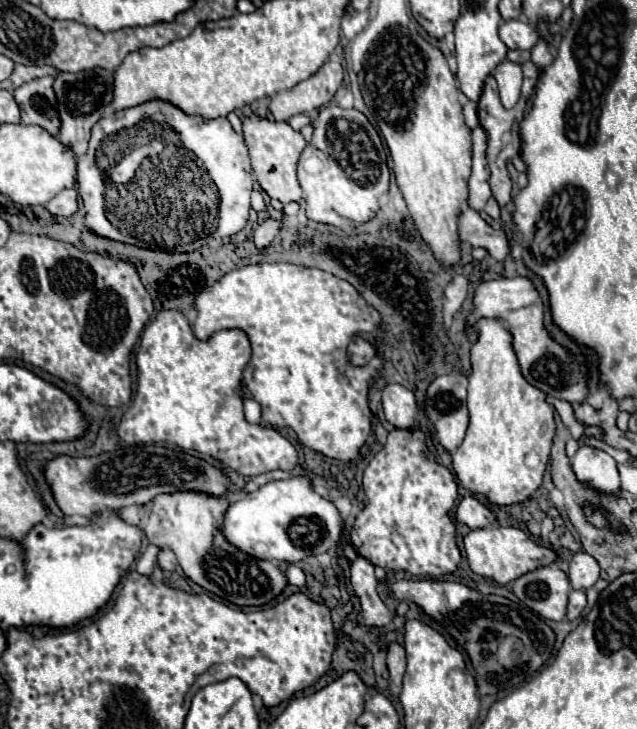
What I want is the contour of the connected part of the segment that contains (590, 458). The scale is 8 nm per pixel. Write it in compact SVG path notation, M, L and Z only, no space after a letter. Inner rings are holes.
M583 446L575 454L575 476L587 488L593 488L599 494L617 496L621 492L621 480L615 460L603 450Z

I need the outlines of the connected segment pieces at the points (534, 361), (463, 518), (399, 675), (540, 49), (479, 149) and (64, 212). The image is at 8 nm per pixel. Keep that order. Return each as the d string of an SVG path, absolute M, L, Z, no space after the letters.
M499 278L483 280L473 294L473 310L465 320L465 336L469 342L479 338L477 324L483 318L505 320L507 330L511 332L511 346L517 354L521 372L525 380L543 390L549 396L567 400L571 404L581 404L587 396L587 366L585 356L571 356L555 340L549 338L543 326L543 302L527 278Z
M473 496L461 498L457 512L455 512L455 518L457 518L457 522L461 522L469 528L485 528L495 522L493 512Z
M395 642L389 644L389 652L387 652L387 668L389 668L389 676L391 676L389 692L395 700L401 694L401 680L403 680L403 674L405 674L405 666L407 666L405 648L401 644L395 644Z
M539 40L539 42L535 44L535 48L533 48L533 62L535 62L535 66L539 66L541 70L547 68L547 66L553 62L553 56L549 54L545 40Z
M481 126L473 128L473 172L471 172L471 182L469 182L469 204L475 210L483 210L485 202L491 196L487 178L487 160L485 160L485 148L487 148L487 136Z
M61 190L55 198L51 198L45 208L53 216L71 216L77 210L77 192L75 190Z

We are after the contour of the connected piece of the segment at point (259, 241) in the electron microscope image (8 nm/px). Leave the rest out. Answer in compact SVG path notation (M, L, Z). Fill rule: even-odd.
M267 220L267 222L263 222L263 224L259 224L257 228L255 228L255 232L253 232L253 242L255 242L255 246L261 250L261 248L267 248L271 242L273 242L273 238L275 238L275 234L279 232L279 222L275 222L275 220Z

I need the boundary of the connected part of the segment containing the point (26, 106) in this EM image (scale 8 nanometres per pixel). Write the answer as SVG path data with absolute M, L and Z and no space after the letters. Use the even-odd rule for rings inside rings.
M43 76L15 88L13 96L21 108L23 124L37 124L51 136L59 136L61 118L57 114L57 96L53 90L53 76Z

